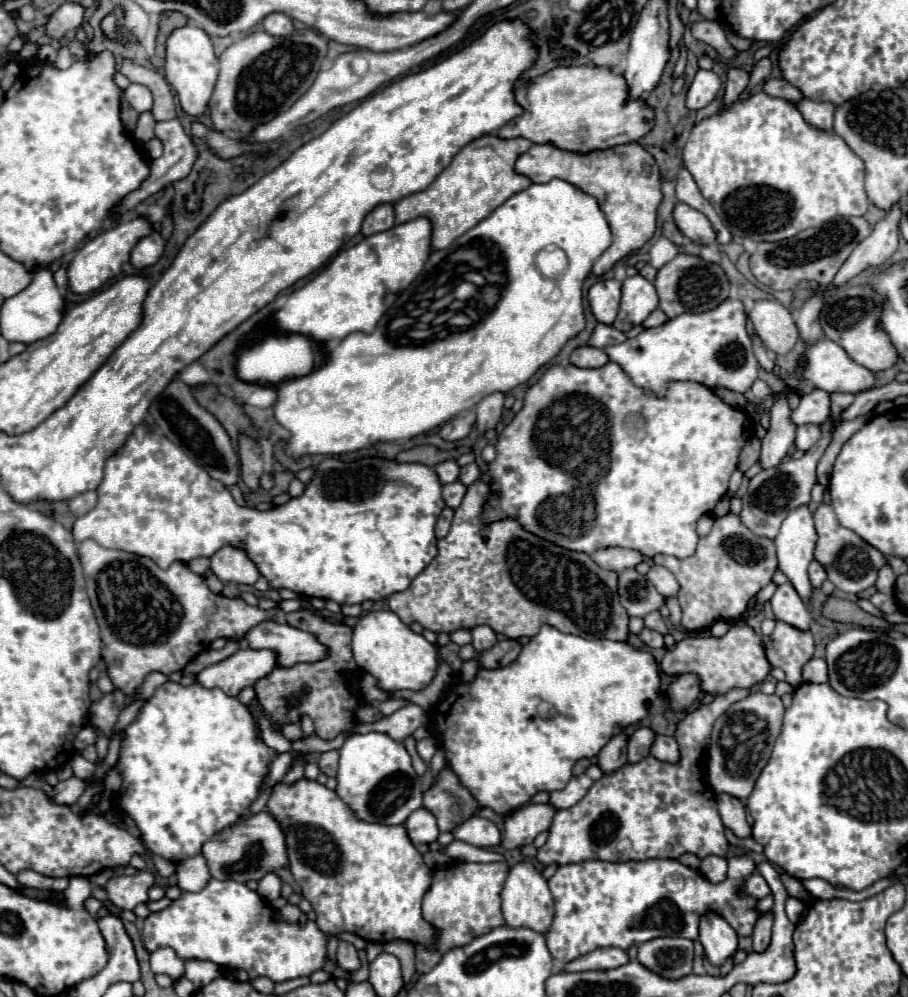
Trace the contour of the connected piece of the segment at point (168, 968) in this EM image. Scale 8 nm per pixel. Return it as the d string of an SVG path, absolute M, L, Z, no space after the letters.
M157 949L151 953L151 969L153 973L163 973L169 975L173 981L181 979L185 969L183 969L183 961L177 957L177 953L173 949Z

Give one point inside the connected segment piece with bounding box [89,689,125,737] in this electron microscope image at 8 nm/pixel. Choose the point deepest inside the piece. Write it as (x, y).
(103, 714)

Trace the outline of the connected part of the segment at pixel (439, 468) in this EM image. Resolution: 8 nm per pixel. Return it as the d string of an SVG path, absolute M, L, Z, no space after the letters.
M443 461L441 465L435 465L433 471L437 473L441 483L453 483L459 477L459 465L455 461Z

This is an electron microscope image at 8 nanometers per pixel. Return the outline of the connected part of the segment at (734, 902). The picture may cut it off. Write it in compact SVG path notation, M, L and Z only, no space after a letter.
M735 855L727 859L727 865L727 877L721 883L711 883L699 871L685 867L675 859L647 859L627 863L591 859L583 863L561 865L549 879L549 889L555 899L555 915L547 931L547 947L557 965L567 965L569 961L601 947L619 947L627 951L631 945L639 945L655 937L685 937L695 941L699 937L699 921L705 913L715 913L723 917L739 937L751 937L753 927L763 913L755 909L757 899L741 895L741 889L745 879L755 873L755 861L749 855Z

